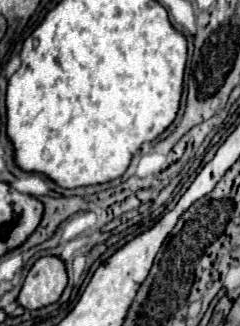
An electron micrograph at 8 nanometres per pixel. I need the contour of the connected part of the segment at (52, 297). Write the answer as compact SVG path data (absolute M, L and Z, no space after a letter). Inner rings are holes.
M42 256L30 268L18 302L26 310L54 304L66 288L66 264L58 256Z

